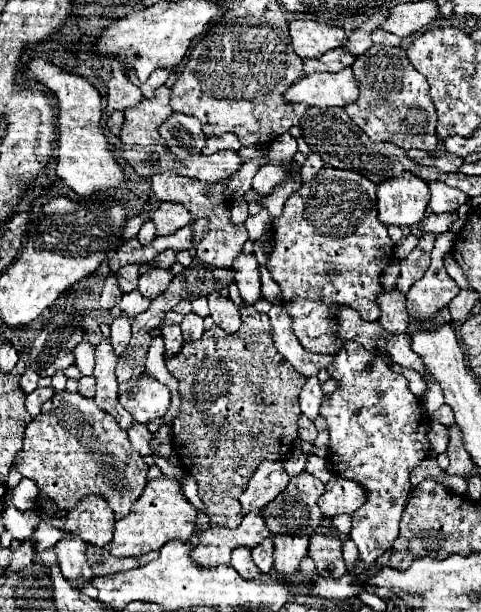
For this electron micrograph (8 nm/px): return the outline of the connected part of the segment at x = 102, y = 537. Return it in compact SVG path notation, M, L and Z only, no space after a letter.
M84 496L74 510L68 512L66 528L94 546L106 546L114 532L114 512L104 496Z

